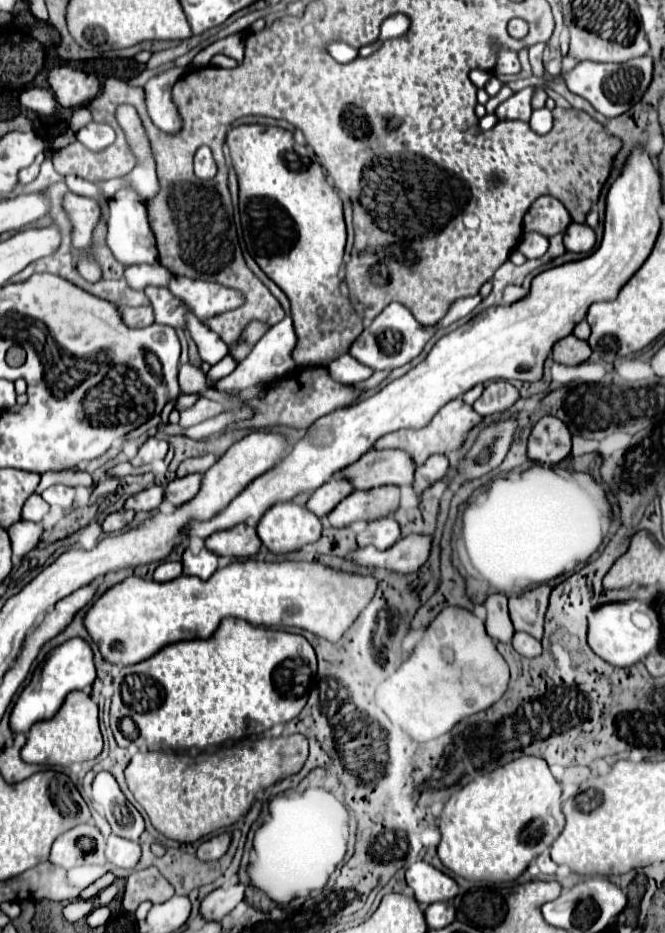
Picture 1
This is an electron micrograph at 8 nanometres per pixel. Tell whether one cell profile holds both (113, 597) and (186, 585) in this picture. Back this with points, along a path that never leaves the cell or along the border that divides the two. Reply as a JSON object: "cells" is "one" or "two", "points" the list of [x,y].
{"cells":"one","points":[[174,585]]}

